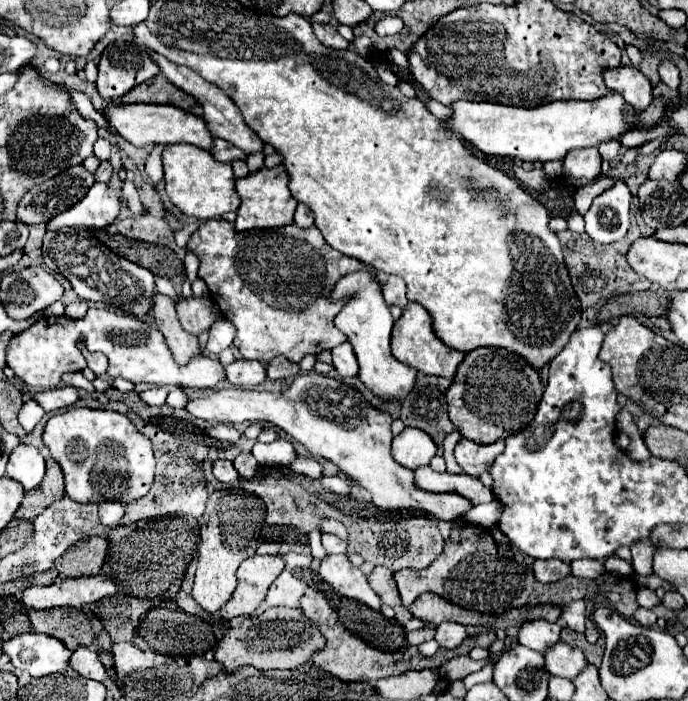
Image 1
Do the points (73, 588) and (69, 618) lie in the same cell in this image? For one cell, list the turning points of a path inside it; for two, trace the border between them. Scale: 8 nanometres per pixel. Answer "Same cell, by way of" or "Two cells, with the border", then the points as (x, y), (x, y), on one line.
Two cells, with the border (27, 610), (48, 610), (56, 607), (84, 608)

